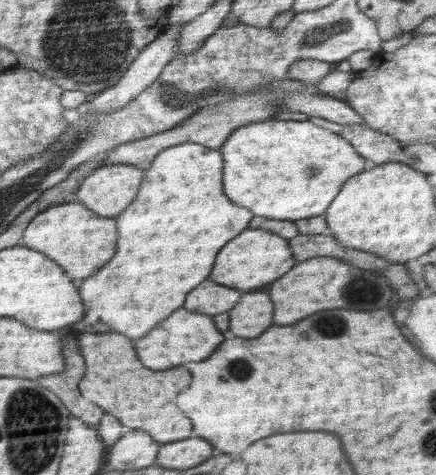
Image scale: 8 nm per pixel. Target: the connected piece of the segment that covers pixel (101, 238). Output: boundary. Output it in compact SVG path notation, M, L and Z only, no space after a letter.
M75 200L37 214L37 217L29 222L18 243L47 255L61 265L74 282L82 282L113 258L116 242L115 217L98 216Z

